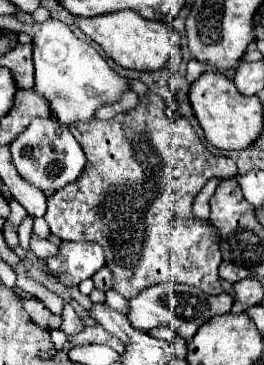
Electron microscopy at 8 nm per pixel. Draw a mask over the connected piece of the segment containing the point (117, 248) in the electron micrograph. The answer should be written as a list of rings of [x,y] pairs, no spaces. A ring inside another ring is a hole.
[[[154,91],[142,95],[140,103],[128,113],[116,115],[108,121],[94,117],[92,121],[80,121],[80,125],[68,125],[68,129],[82,145],[88,161],[76,183],[66,185],[48,197],[44,219],[52,233],[64,241],[100,243],[106,251],[106,267],[114,273],[114,289],[126,299],[138,295],[146,287],[168,281],[188,283],[204,293],[222,293],[218,277],[218,265],[222,263],[218,229],[212,227],[212,223],[198,219],[192,213],[192,203],[210,179],[222,181],[230,175],[238,175],[236,163],[230,157],[210,153],[182,115],[170,119],[166,115],[164,99]]]

